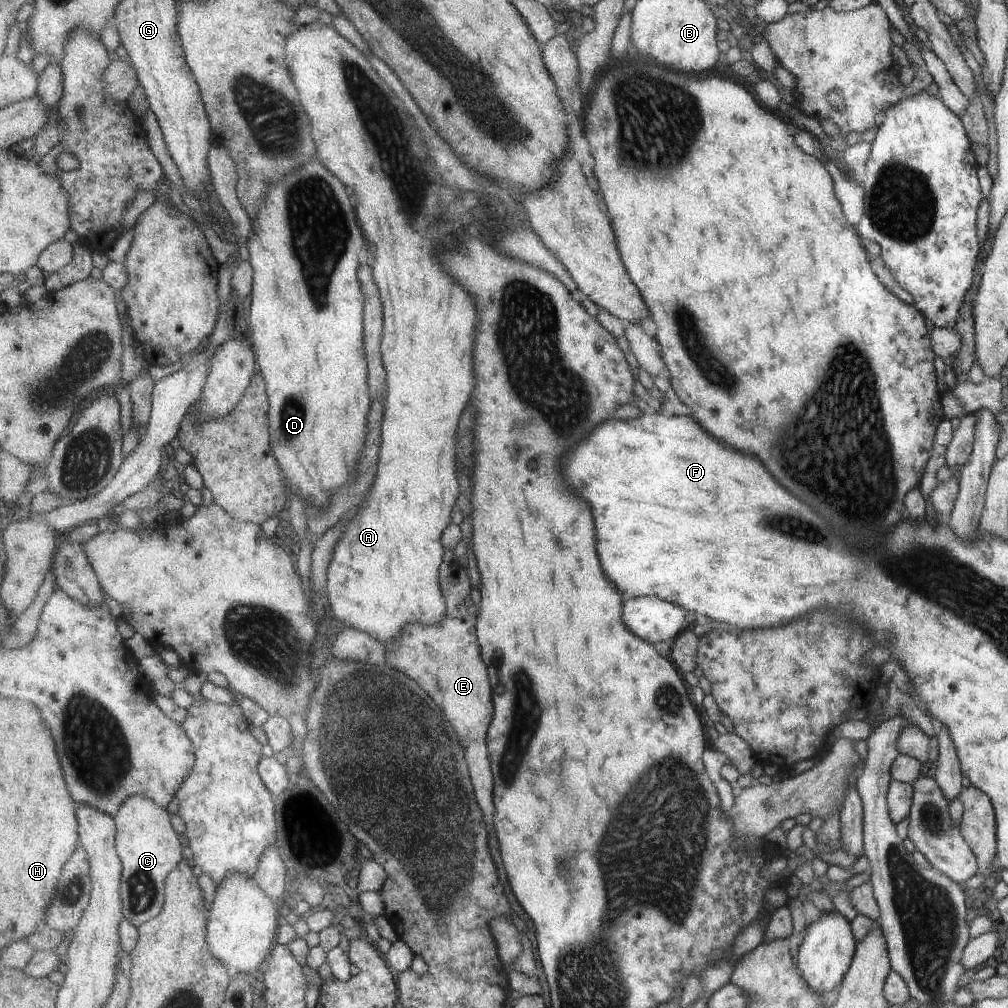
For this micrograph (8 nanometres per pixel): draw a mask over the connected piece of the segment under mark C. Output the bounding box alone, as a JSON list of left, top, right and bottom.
[114,795,183,928]

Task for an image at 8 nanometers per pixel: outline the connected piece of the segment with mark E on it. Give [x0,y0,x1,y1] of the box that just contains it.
[387,559,495,824]

